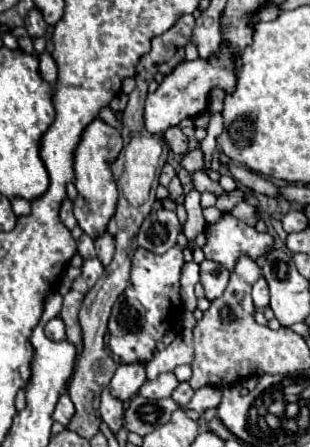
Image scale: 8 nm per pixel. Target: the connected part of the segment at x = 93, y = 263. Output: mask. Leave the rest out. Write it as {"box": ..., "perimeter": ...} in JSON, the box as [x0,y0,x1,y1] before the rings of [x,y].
{"box":[81,258,103,287],"perimeter":[[[87,258],[83,268],[81,268],[81,278],[87,282],[87,286],[92,287],[99,280],[101,274],[103,274],[101,260],[99,258]]]}

